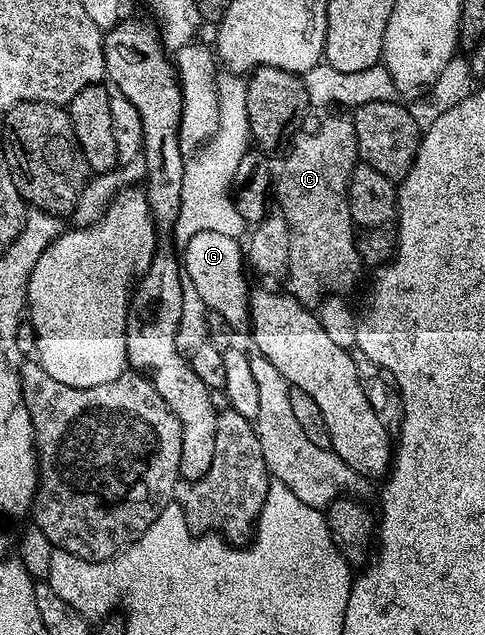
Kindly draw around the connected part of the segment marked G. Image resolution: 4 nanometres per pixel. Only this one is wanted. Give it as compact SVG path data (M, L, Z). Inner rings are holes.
M205 230L186 239L187 253L182 253L181 260L185 265L185 276L197 286L197 294L201 302L205 302L208 312L216 312L225 317L225 322L233 330L246 329L251 315L251 301L245 270L244 245L229 234L217 234L213 230Z

